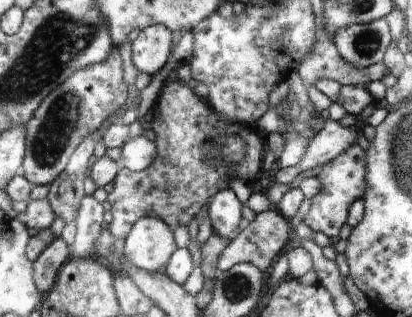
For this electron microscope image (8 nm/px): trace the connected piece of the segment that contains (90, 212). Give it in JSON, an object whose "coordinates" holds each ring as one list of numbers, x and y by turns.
{"coordinates":[[85,195,80,202,79,212,75,218,76,233,73,244,68,246,71,258,95,257,95,240,105,228,108,214,93,195]]}

